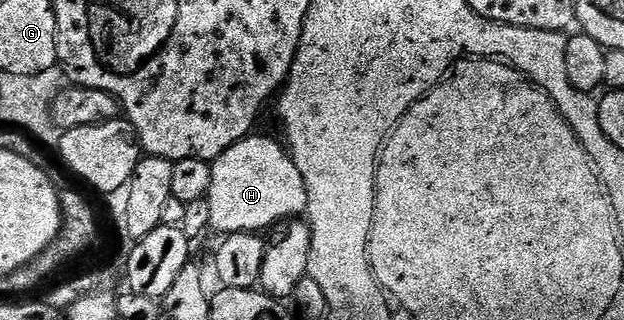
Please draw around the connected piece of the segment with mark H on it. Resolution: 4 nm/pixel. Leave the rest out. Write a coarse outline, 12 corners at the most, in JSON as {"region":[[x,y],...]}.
{"region":[[283,142],[211,160],[213,232],[264,233],[308,210]]}

